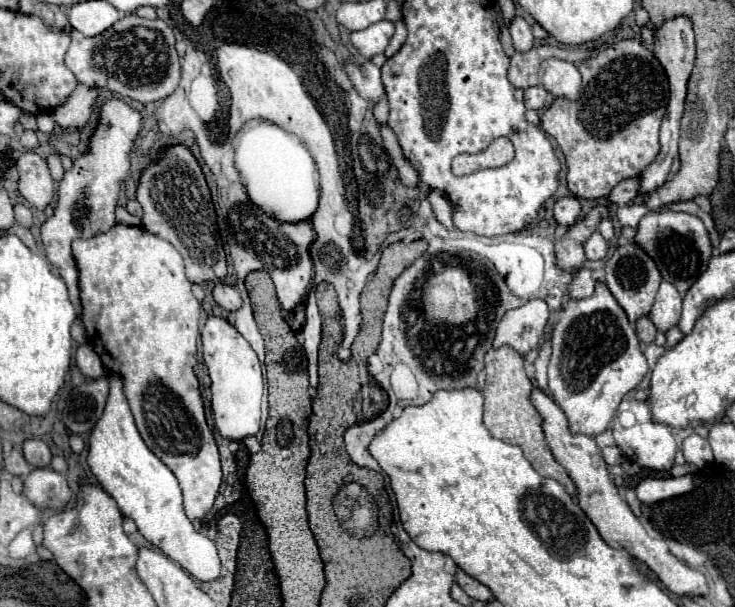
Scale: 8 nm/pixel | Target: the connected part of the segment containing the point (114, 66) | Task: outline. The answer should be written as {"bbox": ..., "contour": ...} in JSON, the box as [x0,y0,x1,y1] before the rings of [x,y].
{"bbox":[65,14,179,104],"contour":[[[129,14],[123,20],[115,22],[109,30],[105,30],[99,36],[85,38],[77,30],[71,30],[71,38],[73,40],[71,40],[71,46],[67,50],[65,64],[77,76],[77,80],[81,84],[99,86],[99,88],[111,90],[115,94],[127,96],[131,100],[139,100],[143,104],[167,98],[179,84],[179,56],[175,50],[175,34],[173,34],[171,26],[167,26],[159,18],[147,20],[147,18],[139,18],[137,14]]]}

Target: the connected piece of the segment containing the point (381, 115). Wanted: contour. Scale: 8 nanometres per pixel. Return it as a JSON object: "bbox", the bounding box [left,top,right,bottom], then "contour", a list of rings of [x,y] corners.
{"bbox":[373,94,389,124],"contour":[[[383,94],[383,98],[381,98],[381,100],[375,104],[373,114],[375,114],[375,118],[377,118],[377,122],[379,122],[379,124],[385,124],[385,122],[387,122],[389,108],[387,108],[387,96],[385,96],[385,94]]]}

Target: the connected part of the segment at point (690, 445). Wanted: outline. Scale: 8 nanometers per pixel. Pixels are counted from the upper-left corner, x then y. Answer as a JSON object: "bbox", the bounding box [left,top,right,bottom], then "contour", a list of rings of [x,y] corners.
{"bbox":[681,434,713,468],"contour":[[[691,434],[689,438],[685,438],[681,450],[683,450],[687,464],[693,464],[697,468],[703,468],[713,462],[713,452],[711,452],[709,442],[697,434]]]}

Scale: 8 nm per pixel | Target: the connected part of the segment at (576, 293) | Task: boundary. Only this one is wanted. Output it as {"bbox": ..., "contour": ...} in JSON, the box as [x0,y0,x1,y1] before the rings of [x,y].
{"bbox":[569,270,595,298],"contour":[[[581,270],[573,282],[573,290],[569,292],[569,296],[573,298],[587,298],[591,296],[595,290],[595,280],[593,280],[593,272],[591,270]]]}

